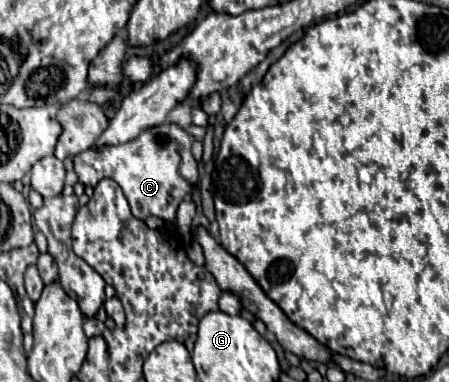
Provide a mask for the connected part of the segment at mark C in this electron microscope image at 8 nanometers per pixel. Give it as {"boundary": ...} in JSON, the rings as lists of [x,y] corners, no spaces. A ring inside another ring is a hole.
{"boundary":[[[164,123],[150,129],[144,129],[134,141],[124,145],[104,145],[92,147],[74,157],[74,171],[78,173],[78,181],[82,185],[96,185],[100,179],[114,179],[132,209],[132,215],[138,219],[160,217],[168,223],[176,219],[176,209],[180,199],[190,195],[192,185],[178,173],[180,167],[180,143],[172,137],[172,129],[180,129],[176,123]]]}

